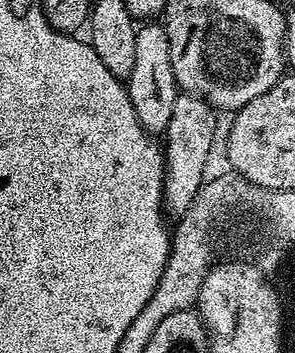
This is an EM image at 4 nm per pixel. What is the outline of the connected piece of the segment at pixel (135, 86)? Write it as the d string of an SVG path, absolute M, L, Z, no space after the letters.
M144 23L136 30L134 43L134 71L126 78L130 103L134 103L134 115L147 133L160 135L174 115L174 103L178 86L174 79L174 67L170 67L170 39L166 39L163 24Z

